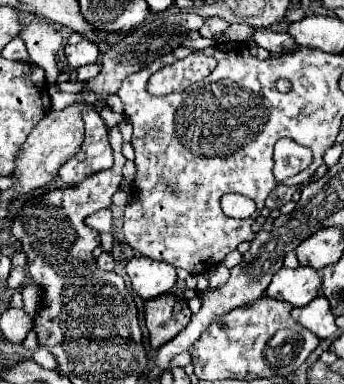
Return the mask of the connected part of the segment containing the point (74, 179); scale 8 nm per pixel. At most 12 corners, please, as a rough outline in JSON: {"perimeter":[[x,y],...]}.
{"perimeter":[[88,104],[80,110],[86,136],[58,178],[76,186],[112,166],[104,120]]}

